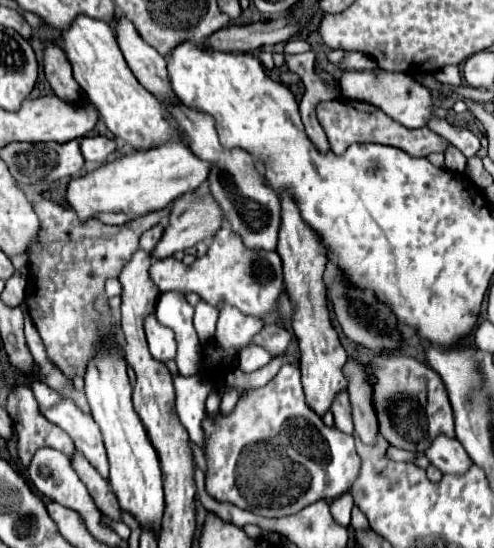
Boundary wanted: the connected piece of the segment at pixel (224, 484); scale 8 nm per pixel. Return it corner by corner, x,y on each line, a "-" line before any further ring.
286,363
278,371
278,377
274,377
268,385
250,391
250,395
238,401
236,409
228,417
218,415
212,421
206,415
204,431
208,461
206,491
216,501
228,501
240,509
264,517
294,515
320,499
332,501
348,493
362,465
362,459
354,445
354,437
338,431
336,427
326,427
322,419
314,415
314,411
310,411
302,393
300,369
290,363

